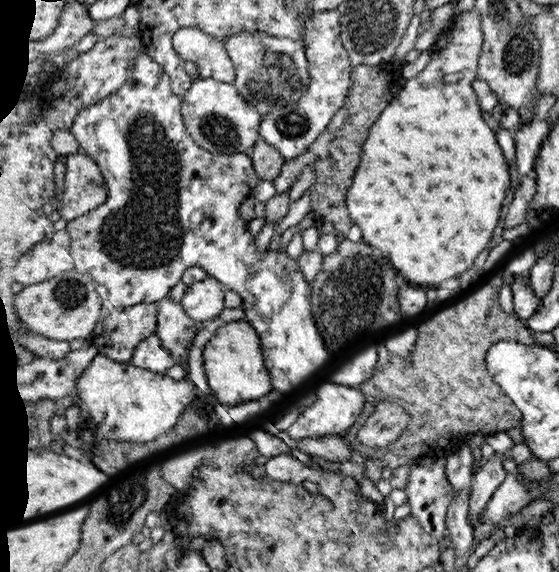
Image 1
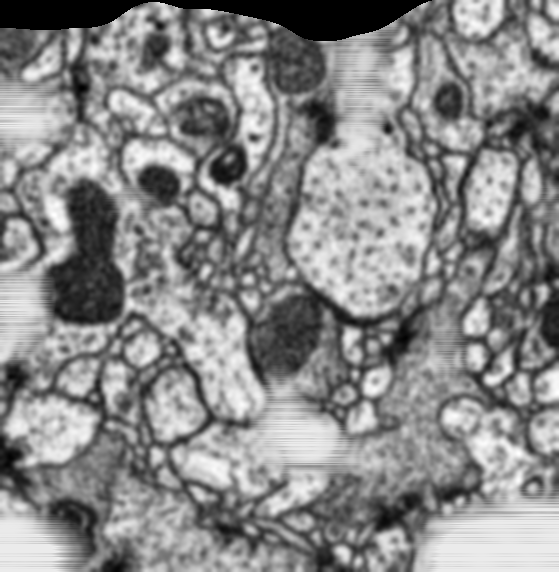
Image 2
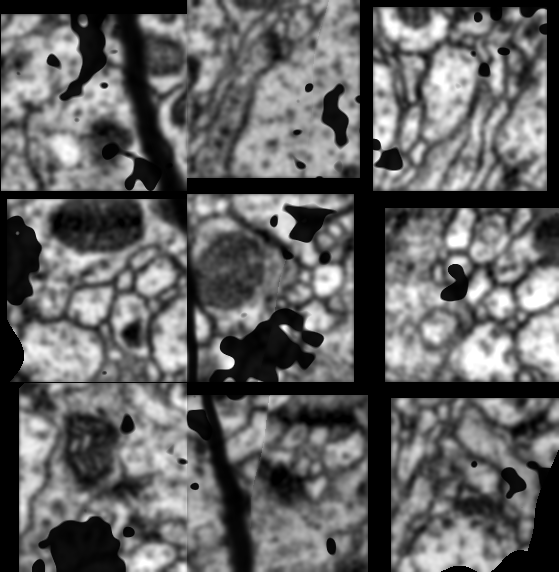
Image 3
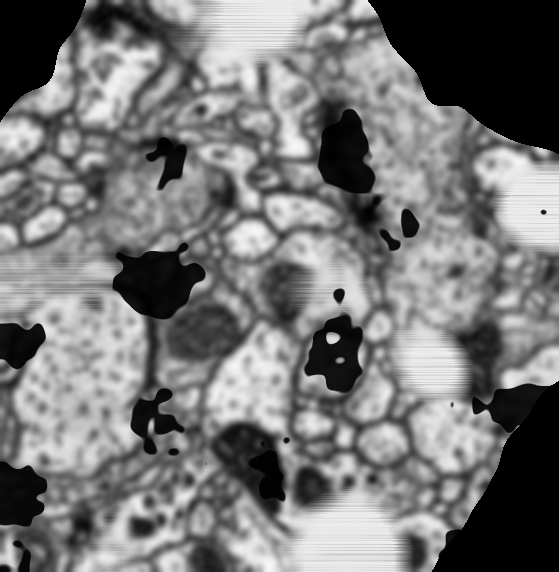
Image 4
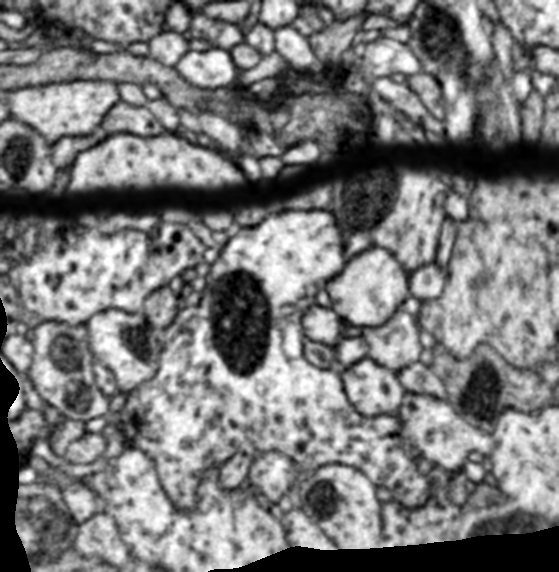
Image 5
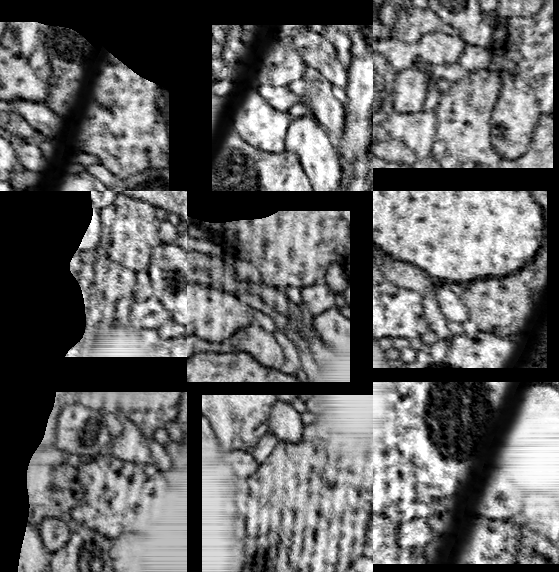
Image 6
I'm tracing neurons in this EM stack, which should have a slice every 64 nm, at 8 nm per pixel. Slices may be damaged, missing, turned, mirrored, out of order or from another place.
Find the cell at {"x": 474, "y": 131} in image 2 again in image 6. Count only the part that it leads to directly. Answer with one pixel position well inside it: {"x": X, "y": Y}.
{"x": 178, "y": 285}

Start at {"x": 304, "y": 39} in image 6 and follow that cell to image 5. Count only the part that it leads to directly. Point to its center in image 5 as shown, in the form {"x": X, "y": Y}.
{"x": 405, "y": 99}

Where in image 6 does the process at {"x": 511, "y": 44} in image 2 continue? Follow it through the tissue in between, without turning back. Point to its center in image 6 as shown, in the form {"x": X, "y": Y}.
{"x": 130, "y": 229}

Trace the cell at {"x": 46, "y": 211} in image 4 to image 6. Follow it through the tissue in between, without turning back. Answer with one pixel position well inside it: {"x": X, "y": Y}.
{"x": 344, "y": 335}

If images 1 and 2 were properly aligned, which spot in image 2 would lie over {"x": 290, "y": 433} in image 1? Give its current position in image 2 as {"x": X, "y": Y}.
{"x": 258, "y": 512}

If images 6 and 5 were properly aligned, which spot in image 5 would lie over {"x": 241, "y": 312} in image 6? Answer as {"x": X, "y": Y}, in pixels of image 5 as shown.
{"x": 101, "y": 95}

